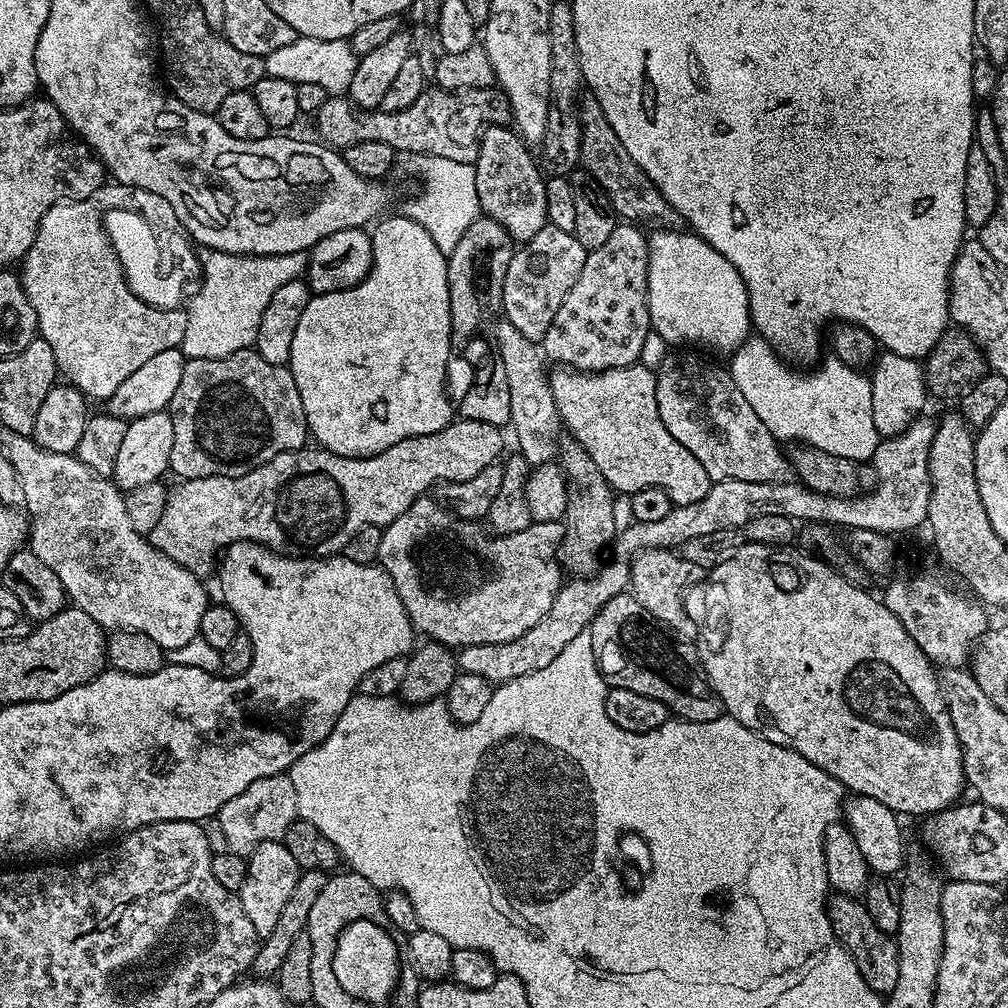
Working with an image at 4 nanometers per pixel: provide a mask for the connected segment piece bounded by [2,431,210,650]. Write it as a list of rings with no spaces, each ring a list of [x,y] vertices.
[[[5,431],[3,435],[4,444],[2,444],[2,451],[7,455],[8,460],[12,462],[14,470],[17,471],[18,478],[22,482],[23,493],[25,494],[24,508],[30,517],[30,550],[34,554],[38,554],[38,558],[42,558],[42,562],[46,562],[46,566],[50,566],[50,570],[54,570],[54,574],[58,574],[58,582],[62,582],[65,597],[75,607],[86,610],[86,614],[90,614],[90,618],[94,618],[94,622],[98,622],[106,630],[141,632],[146,634],[146,638],[154,638],[154,642],[158,642],[158,646],[165,650],[182,647],[190,642],[191,639],[199,637],[202,614],[206,614],[206,610],[210,607],[208,592],[204,589],[205,581],[201,577],[194,575],[190,570],[178,566],[178,562],[174,562],[174,558],[166,558],[166,554],[162,554],[147,538],[132,529],[130,517],[126,514],[124,496],[115,483],[111,479],[94,475],[81,460],[71,453],[64,455],[54,454],[53,451],[44,451],[31,437],[14,434],[13,432]]]

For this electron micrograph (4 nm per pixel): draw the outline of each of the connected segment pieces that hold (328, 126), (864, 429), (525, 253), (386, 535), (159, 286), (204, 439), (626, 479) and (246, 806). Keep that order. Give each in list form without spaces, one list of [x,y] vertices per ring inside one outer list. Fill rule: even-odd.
[[[439,86],[425,87],[424,93],[406,110],[381,112],[356,107],[344,96],[329,96],[314,114],[315,135],[329,148],[343,150],[354,142],[386,142],[397,153],[416,152],[450,158],[450,162],[475,165],[480,137],[487,128],[509,123],[510,109],[504,93],[491,88],[461,88],[446,92]]]
[[[759,338],[745,340],[735,352],[731,353],[730,360],[732,360],[730,365],[732,380],[738,386],[738,390],[742,390],[742,398],[750,402],[754,414],[762,418],[762,422],[777,440],[781,442],[792,440],[791,442],[807,444],[810,448],[826,450],[826,454],[834,454],[838,458],[850,458],[857,462],[871,461],[882,437],[874,426],[871,413],[871,382],[863,371],[846,366],[835,358],[829,358],[817,372],[797,370],[781,359],[777,349]]]
[[[547,223],[534,238],[523,241],[513,251],[510,258],[510,266],[506,266],[506,278],[504,279],[504,290],[502,299],[504,299],[503,315],[518,330],[518,334],[526,334],[526,338],[540,342],[543,341],[546,330],[550,330],[550,322],[554,322],[554,314],[558,306],[562,306],[562,298],[570,294],[570,286],[578,282],[578,274],[582,274],[582,266],[586,266],[586,258],[589,249],[578,242],[574,233],[566,230],[558,230],[558,226]]]
[[[425,494],[419,496],[410,506],[410,510],[406,510],[406,514],[398,514],[398,518],[394,518],[394,522],[390,522],[382,531],[382,546],[380,547],[380,559],[378,561],[381,568],[385,568],[390,574],[390,578],[394,582],[394,590],[398,590],[398,598],[402,598],[402,606],[408,611],[408,617],[412,619],[412,627],[417,633],[425,632],[429,641],[446,644],[453,650],[461,648],[469,648],[470,646],[478,646],[479,644],[501,644],[502,642],[510,642],[514,638],[518,638],[522,634],[526,634],[526,630],[530,630],[530,626],[534,626],[534,622],[538,622],[538,618],[542,618],[542,614],[546,614],[546,610],[550,610],[550,606],[554,602],[554,598],[561,590],[562,579],[560,580],[560,572],[562,573],[562,559],[560,557],[560,547],[564,543],[564,525],[563,523],[551,520],[550,522],[542,522],[541,524],[532,522],[528,528],[518,530],[516,533],[506,533],[504,535],[489,535],[489,540],[480,540],[476,544],[476,549],[469,552],[466,547],[474,542],[474,538],[478,537],[480,530],[478,524],[470,520],[463,520],[454,517],[441,503],[438,503],[431,495]]]
[[[115,208],[103,213],[103,224],[112,249],[118,254],[127,284],[136,297],[155,308],[177,308],[183,305],[185,299],[196,295],[203,279],[200,259],[181,231],[169,231],[163,248],[157,231],[136,211]]]
[[[255,347],[234,350],[234,354],[226,354],[226,358],[185,359],[182,378],[178,381],[178,390],[174,390],[174,398],[170,398],[166,411],[174,422],[174,450],[170,450],[168,466],[173,473],[177,472],[180,480],[210,478],[211,476],[245,476],[250,470],[270,462],[270,458],[278,458],[278,454],[286,454],[305,447],[310,440],[306,410],[302,410],[302,394],[298,394],[298,386],[294,382],[292,369],[283,364],[266,362],[266,358],[262,358],[262,354],[258,354]]]
[[[639,362],[621,368],[611,368],[605,372],[578,372],[563,366],[555,369],[548,377],[548,385],[552,388],[552,397],[556,403],[557,414],[563,427],[569,430],[571,439],[579,441],[586,453],[594,460],[594,466],[606,478],[606,482],[617,493],[631,494],[647,488],[661,488],[670,494],[673,505],[690,506],[692,502],[702,502],[714,483],[702,470],[702,462],[686,450],[666,430],[666,422],[662,422],[662,414],[658,414],[658,398],[656,397],[656,374],[653,369]]]
[[[281,774],[250,782],[250,786],[246,786],[238,798],[230,798],[221,806],[218,821],[220,820],[220,832],[228,843],[225,844],[227,851],[244,856],[251,854],[262,842],[283,841],[299,814],[298,794],[294,792],[291,775]]]

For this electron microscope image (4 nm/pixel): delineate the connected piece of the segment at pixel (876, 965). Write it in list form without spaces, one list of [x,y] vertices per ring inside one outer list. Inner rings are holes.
[[[832,894],[828,897],[827,906],[830,926],[840,939],[840,945],[854,958],[862,978],[866,978],[866,982],[878,993],[892,992],[898,982],[898,946],[895,939],[878,928],[863,899]]]

